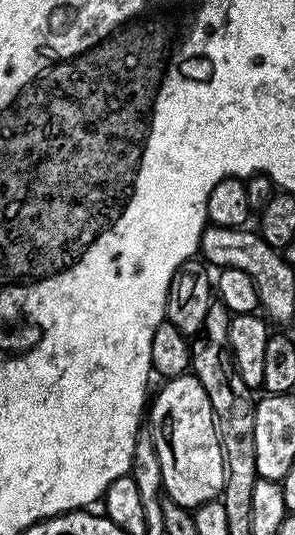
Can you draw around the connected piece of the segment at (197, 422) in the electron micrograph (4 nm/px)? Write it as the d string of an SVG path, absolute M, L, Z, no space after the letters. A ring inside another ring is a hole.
M193 375L174 376L162 386L156 396L154 393L149 408L149 435L161 462L163 491L166 499L194 510L205 502L220 499L227 477L213 406L209 406L205 386Z

